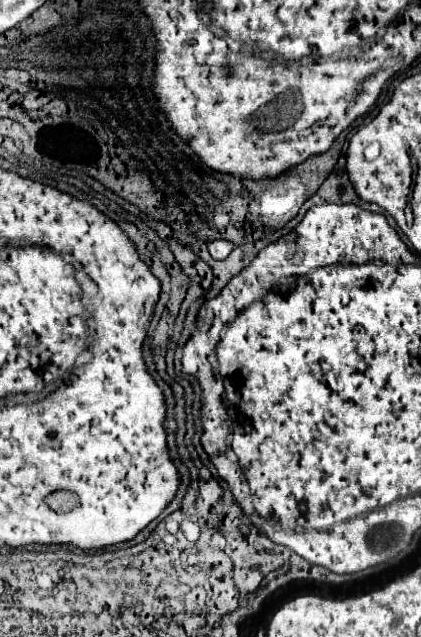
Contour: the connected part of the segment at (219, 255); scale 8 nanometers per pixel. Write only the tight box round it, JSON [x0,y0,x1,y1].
[208,240,234,260]

